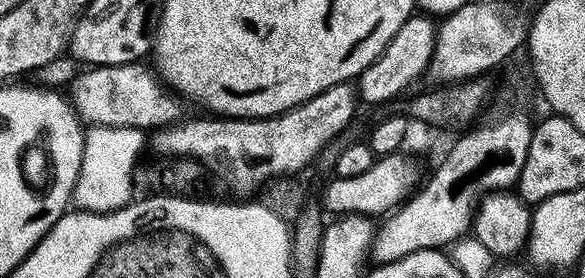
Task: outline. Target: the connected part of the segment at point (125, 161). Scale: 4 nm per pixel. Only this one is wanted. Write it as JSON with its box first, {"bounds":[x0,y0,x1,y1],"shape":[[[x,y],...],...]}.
{"bounds":[72,126,147,214],"shape":[[[93,126],[85,132],[83,158],[79,166],[77,181],[73,187],[72,203],[80,211],[94,214],[120,213],[134,199],[133,167],[137,154],[147,144],[142,129],[123,126]]]}

